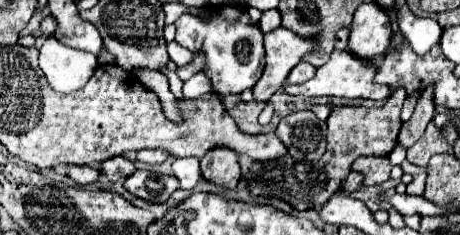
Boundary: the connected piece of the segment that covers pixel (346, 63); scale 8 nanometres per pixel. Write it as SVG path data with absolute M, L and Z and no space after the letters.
M334 51L330 61L318 67L316 75L300 85L286 85L286 93L300 95L300 97L316 97L316 95L336 95L336 97L368 97L368 99L386 99L392 93L392 87L388 85L376 85L374 75L378 71L378 59L358 59L350 51Z

